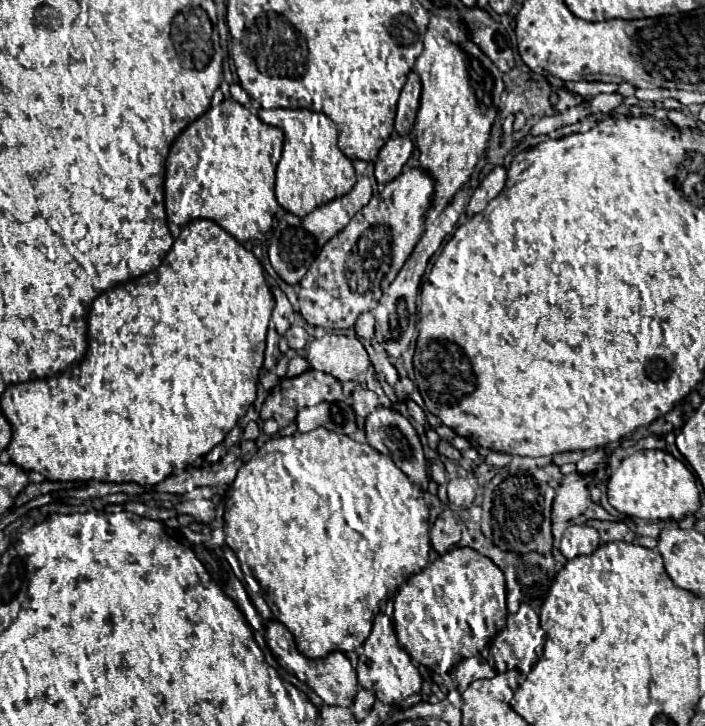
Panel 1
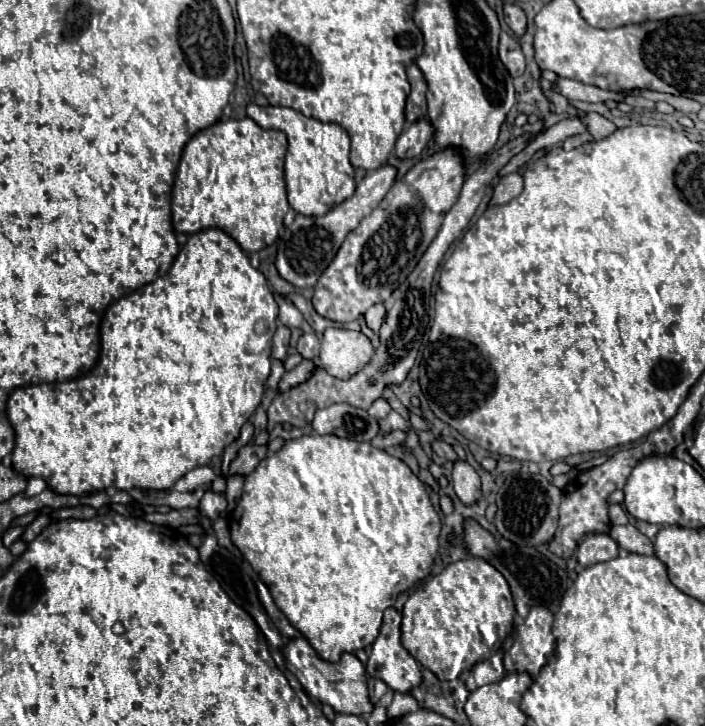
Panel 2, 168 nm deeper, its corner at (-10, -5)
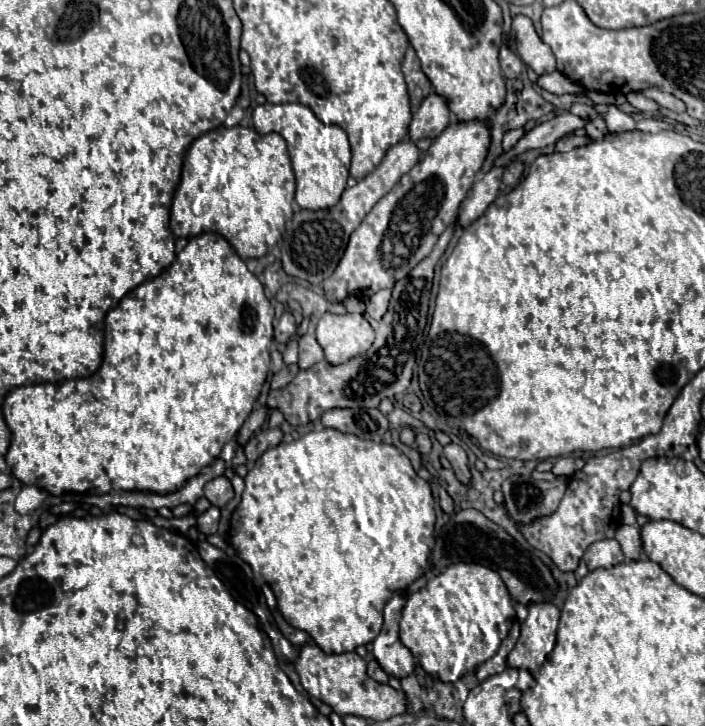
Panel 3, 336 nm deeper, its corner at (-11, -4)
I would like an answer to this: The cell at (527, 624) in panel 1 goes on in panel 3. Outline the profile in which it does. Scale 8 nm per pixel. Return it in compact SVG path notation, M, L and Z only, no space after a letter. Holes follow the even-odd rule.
M530 604L528 618L522 622L520 638L508 654L508 666L536 672L556 644L556 626L560 610L550 604Z

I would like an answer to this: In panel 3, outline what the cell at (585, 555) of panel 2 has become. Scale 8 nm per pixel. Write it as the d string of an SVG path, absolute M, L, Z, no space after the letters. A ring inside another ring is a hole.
M600 540L600 542L594 542L592 546L588 546L588 550L584 552L584 562L586 562L588 570L610 568L614 564L624 562L624 554L616 540Z

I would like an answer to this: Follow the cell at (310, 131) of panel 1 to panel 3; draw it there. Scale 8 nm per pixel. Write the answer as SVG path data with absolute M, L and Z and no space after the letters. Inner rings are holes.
M262 104L254 108L254 128L260 134L278 132L286 144L296 176L296 202L304 210L332 208L346 190L350 168L350 144L340 126L322 124L308 106L302 104Z

